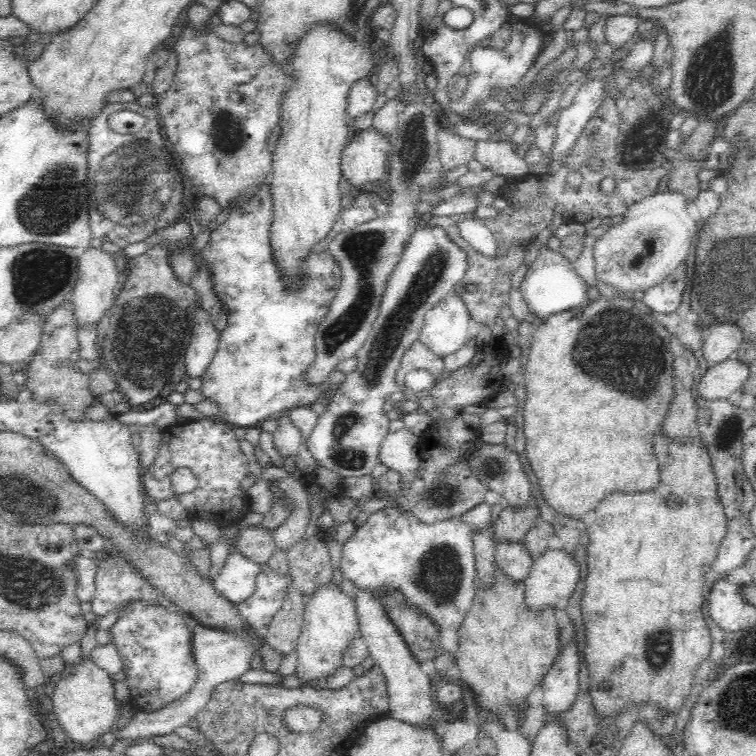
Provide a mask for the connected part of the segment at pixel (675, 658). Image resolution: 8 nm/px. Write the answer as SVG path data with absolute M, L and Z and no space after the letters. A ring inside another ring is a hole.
M684 347L678 358L674 360L674 397L672 403L668 408L668 413L664 418L661 428L658 429L654 436L653 447L660 466L660 484L654 490L648 492L612 492L609 493L599 505L593 509L595 520L588 528L589 541L587 546L587 567L588 576L586 577L586 588L584 596L581 600L581 611L584 624L586 625L586 635L588 635L587 645L584 651L585 661L589 670L589 692L595 708L598 708L600 713L616 712L618 708L626 706L628 702L637 702L640 704L657 704L665 708L668 712L676 712L677 709L682 708L682 704L690 694L693 678L696 671L700 668L701 663L704 663L708 654L710 654L710 646L712 646L712 638L710 637L710 630L706 627L706 620L702 613L702 604L704 604L704 583L706 582L706 572L710 568L712 562L718 554L722 539L727 533L727 516L725 515L725 506L722 499L720 499L719 484L716 473L712 468L712 461L707 445L703 443L702 435L690 436L691 428L697 421L696 400L692 397L692 389L694 384L694 377L697 375L699 368L696 354L692 353L692 347Z

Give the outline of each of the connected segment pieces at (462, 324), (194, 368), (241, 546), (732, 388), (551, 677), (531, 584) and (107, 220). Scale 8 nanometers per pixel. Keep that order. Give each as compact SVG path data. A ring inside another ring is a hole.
M455 292L426 311L419 340L444 358L464 347L474 331L467 304Z
M200 304L192 310L192 335L186 348L186 373L190 377L202 377L217 352L219 334L211 316Z
M260 526L242 528L233 547L258 566L266 564L277 549L272 532Z
M734 356L720 363L710 365L698 384L698 392L707 400L728 399L736 391L741 391L750 376L750 366Z
M575 638L556 654L542 678L540 685L543 690L543 705L548 712L558 715L570 708L572 700L576 698L579 664L580 654Z
M546 548L534 558L526 581L526 601L531 608L546 608L574 592L580 576L579 561L566 548Z
M134 102L105 104L100 112L90 120L88 131L88 170L87 189L90 215L90 228L93 238L115 243L120 251L128 245L146 240L156 228L166 228L168 225L178 220L178 210L182 202L183 185L181 184L181 169L174 168L174 160L170 152L166 150L169 146L162 134L161 121L158 118L157 109L154 106L143 107ZM119 110L133 110L144 116L144 126L142 130L134 134L118 134L112 132L108 126L108 116Z

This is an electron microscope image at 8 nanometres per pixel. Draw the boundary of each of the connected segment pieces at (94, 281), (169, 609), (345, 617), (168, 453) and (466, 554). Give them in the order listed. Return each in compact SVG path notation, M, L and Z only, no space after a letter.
M88 247L79 251L79 264L77 266L79 279L71 294L71 301L74 303L75 317L77 324L84 326L86 322L99 323L106 311L113 305L112 292L116 288L118 273L116 273L116 254L104 252L102 247Z
M132 600L124 606L117 623L111 626L111 644L117 648L125 680L129 687L129 704L137 706L144 712L159 711L163 706L174 702L186 694L196 682L199 672L195 661L194 624L198 622L190 614L179 611L172 604L163 601Z
M330 580L318 584L312 590L312 598L303 614L301 634L297 641L296 674L302 684L315 679L322 680L342 667L342 652L348 644L360 636L358 613L355 602L352 601L342 588L332 584Z
M203 418L195 421L191 420L186 423L179 423L165 428L166 437L160 443L160 448L156 452L156 458L152 462L150 468L142 468L141 472L141 487L146 494L148 500L153 499L172 499L172 473L180 467L189 468L198 479L197 488L190 493L182 494L175 500L184 506L185 511L189 516L198 514L200 518L206 518L214 524L220 524L220 520L226 520L224 516L232 516L232 518L242 518L249 510L247 509L246 499L248 492L240 488L240 482L250 474L248 472L248 461L246 455L240 449L241 433L234 426L222 422L216 418Z
M390 505L370 513L363 525L356 526L353 535L343 543L339 568L342 576L353 582L357 588L368 588L373 592L380 592L380 595L399 588L412 604L419 605L419 608L423 608L423 611L435 620L441 631L449 627L458 629L460 622L464 620L464 614L472 606L474 596L477 572L473 535L470 525L464 523L461 518L424 524L414 515L399 511L398 507Z

